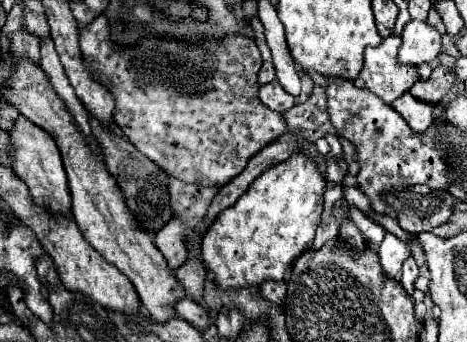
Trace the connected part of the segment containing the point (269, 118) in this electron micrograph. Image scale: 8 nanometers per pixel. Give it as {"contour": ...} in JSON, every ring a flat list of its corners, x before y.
{"contour":[[97,16,87,26,81,26,79,34,87,72,115,98,113,122,141,154,151,158,169,176,175,176,187,184,223,186,243,172,249,158,285,132,283,116,263,106,257,98,257,72,261,68,261,54,257,44,245,36,193,42,149,38,137,48,121,50,111,42,109,22,105,16]]}

